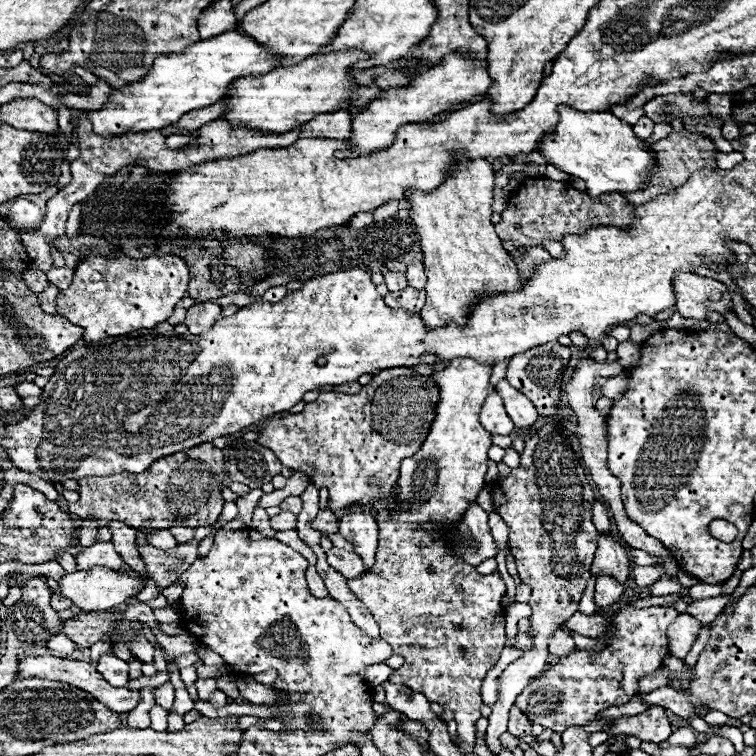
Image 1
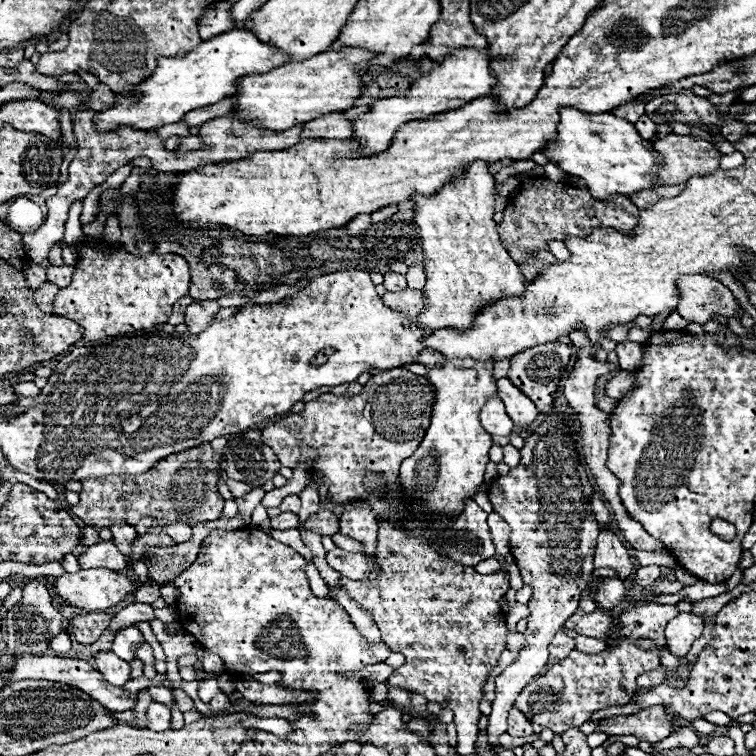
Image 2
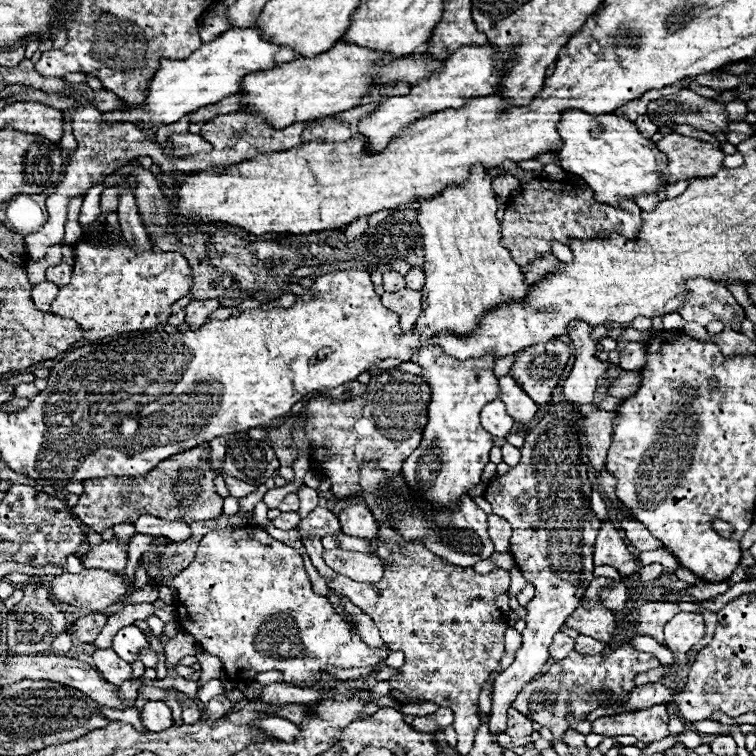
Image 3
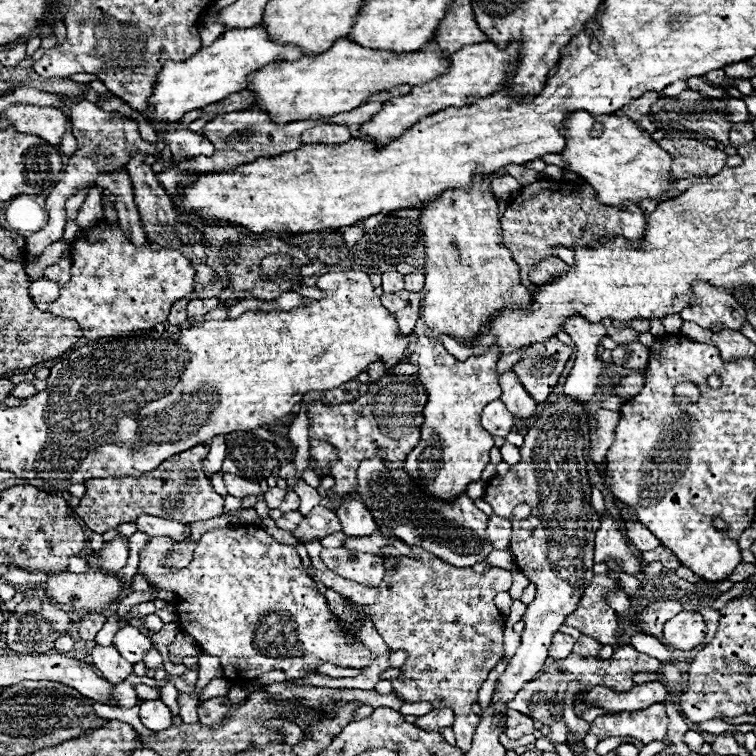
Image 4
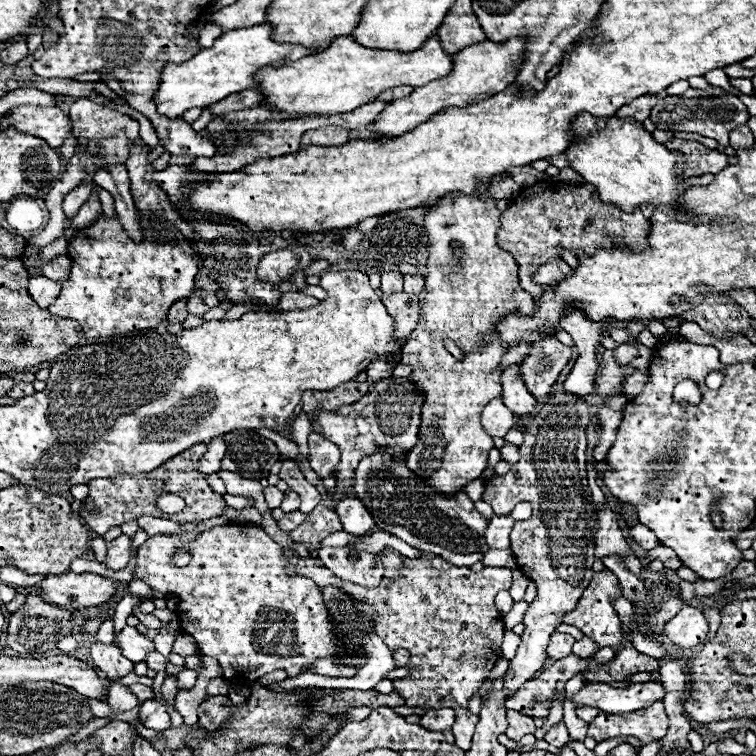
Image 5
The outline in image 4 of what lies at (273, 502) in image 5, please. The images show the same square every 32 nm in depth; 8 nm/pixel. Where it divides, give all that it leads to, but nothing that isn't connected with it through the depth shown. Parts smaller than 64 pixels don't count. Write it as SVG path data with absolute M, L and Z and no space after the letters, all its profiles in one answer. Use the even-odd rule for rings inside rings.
M291 487L285 490L280 488L268 488L268 490L266 490L266 494L264 494L264 500L266 500L268 508L278 508L278 506L280 506L280 502L284 500L284 496L286 496L287 492L291 490Z

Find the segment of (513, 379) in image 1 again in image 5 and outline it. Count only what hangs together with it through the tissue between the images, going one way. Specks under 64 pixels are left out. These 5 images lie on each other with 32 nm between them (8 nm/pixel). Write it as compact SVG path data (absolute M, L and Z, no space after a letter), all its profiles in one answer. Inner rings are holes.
M554 336L532 344L530 352L526 354L520 374L528 386L528 390L542 400L550 394L552 384L556 382L558 374L564 370L568 360L572 358L572 348L564 346Z

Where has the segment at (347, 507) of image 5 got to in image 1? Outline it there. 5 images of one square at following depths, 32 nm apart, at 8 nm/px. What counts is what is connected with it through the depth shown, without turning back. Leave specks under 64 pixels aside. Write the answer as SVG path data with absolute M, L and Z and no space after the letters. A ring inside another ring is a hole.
M354 508L346 512L340 520L340 534L358 544L356 552L362 556L366 566L374 564L378 542L378 524L374 514L364 508Z

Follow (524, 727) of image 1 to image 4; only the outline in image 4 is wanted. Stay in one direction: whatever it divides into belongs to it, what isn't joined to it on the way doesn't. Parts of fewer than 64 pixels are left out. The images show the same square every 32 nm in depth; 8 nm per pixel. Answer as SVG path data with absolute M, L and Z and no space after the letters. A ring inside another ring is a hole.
M506 710L506 736L512 740L522 738L524 734L534 732L534 720L516 712L516 710Z

